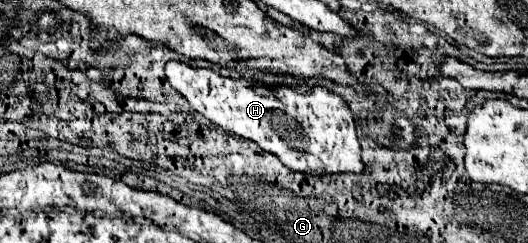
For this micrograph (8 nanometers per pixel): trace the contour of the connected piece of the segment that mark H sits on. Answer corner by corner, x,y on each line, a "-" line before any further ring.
180,61
166,63
166,79
198,113
202,113
216,125
224,127
226,131
254,141
266,153
276,155
290,171
308,173
308,175
334,175
334,173
362,173
366,169
360,157
356,123
350,107
338,95
334,95
324,87
314,87
312,93
300,95
290,87
276,87
276,89
258,87
248,79
222,77
212,69
194,69

